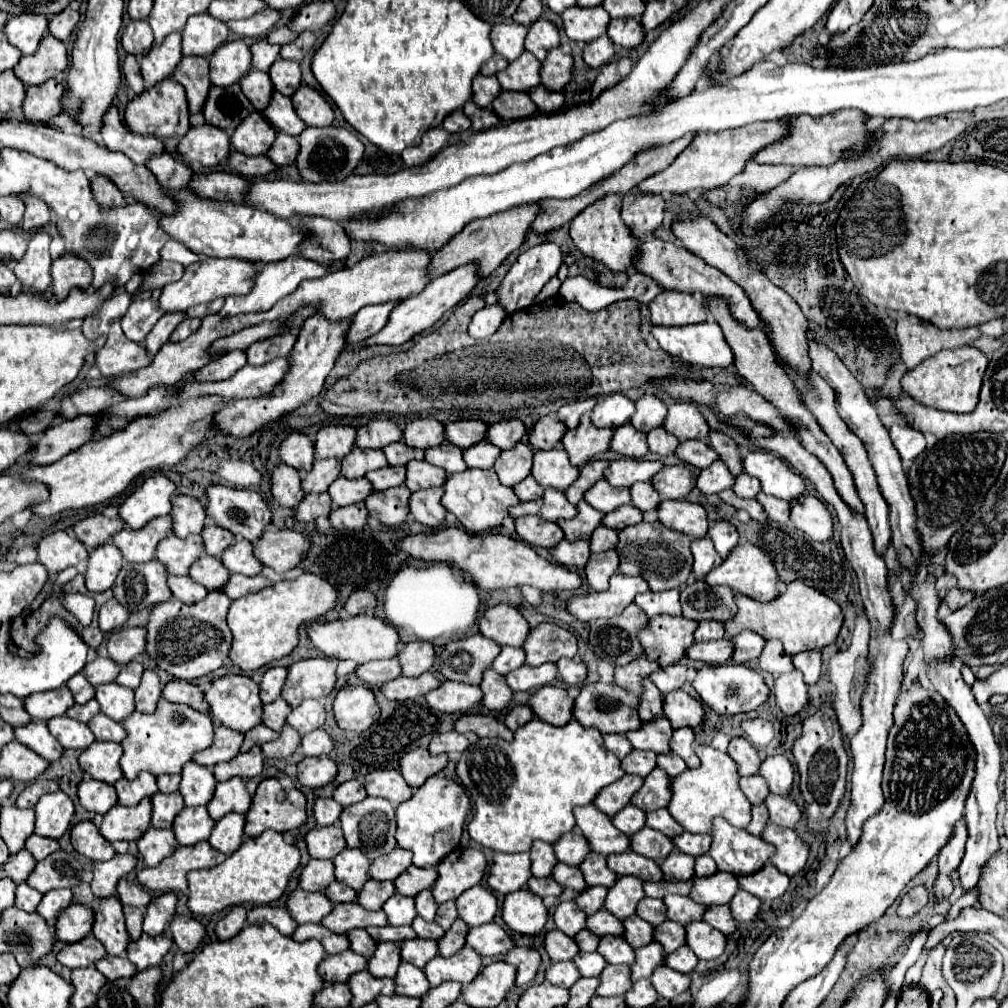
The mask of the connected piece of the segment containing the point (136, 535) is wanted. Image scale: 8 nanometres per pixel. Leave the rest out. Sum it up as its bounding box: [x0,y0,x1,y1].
[111,515,171,563]

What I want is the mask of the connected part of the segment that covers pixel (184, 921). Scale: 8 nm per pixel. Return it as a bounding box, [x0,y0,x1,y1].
[171,915,205,953]

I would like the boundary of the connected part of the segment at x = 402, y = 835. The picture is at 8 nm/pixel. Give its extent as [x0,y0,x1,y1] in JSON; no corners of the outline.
[395,775,469,859]

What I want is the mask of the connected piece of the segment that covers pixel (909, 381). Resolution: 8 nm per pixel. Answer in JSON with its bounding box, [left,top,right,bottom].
[901,347,987,413]

